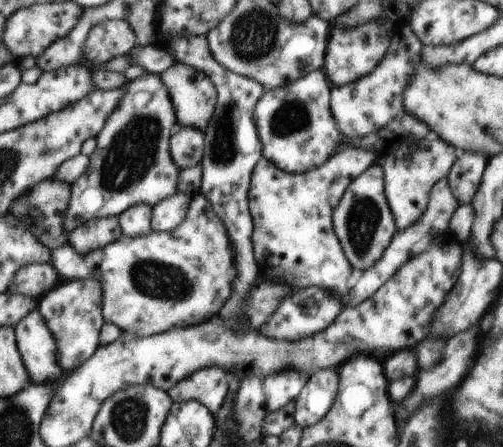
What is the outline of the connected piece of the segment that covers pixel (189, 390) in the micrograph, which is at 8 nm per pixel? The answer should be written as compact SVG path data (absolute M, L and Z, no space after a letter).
M211 366L195 372L189 379L182 380L168 390L173 402L187 402L198 400L202 402L214 414L221 410L227 394L229 394L229 382L232 376L223 368Z

